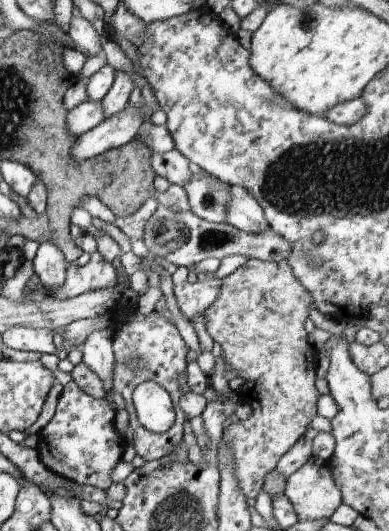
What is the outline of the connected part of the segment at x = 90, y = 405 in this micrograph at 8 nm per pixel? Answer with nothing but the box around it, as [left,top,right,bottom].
[36,379,128,491]

